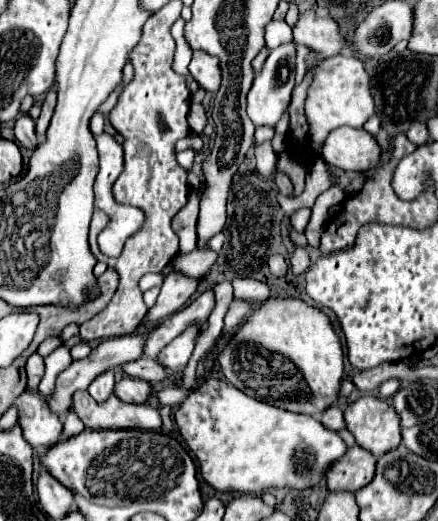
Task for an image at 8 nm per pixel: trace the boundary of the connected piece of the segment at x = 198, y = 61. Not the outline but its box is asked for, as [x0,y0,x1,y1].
[189,52,221,92]

